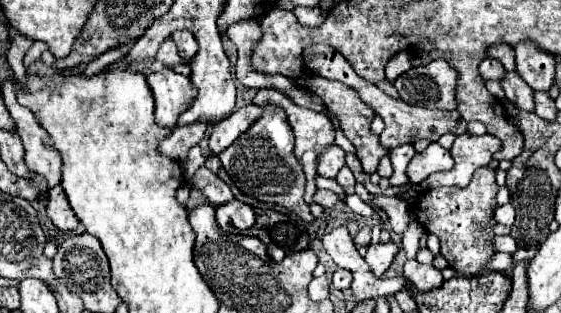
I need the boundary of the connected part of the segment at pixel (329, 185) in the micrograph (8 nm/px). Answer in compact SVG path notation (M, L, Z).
M317 175L317 187L319 187L319 189L331 189L331 191L335 192L340 199L346 197L343 188L335 181L335 179L323 179L323 177Z

